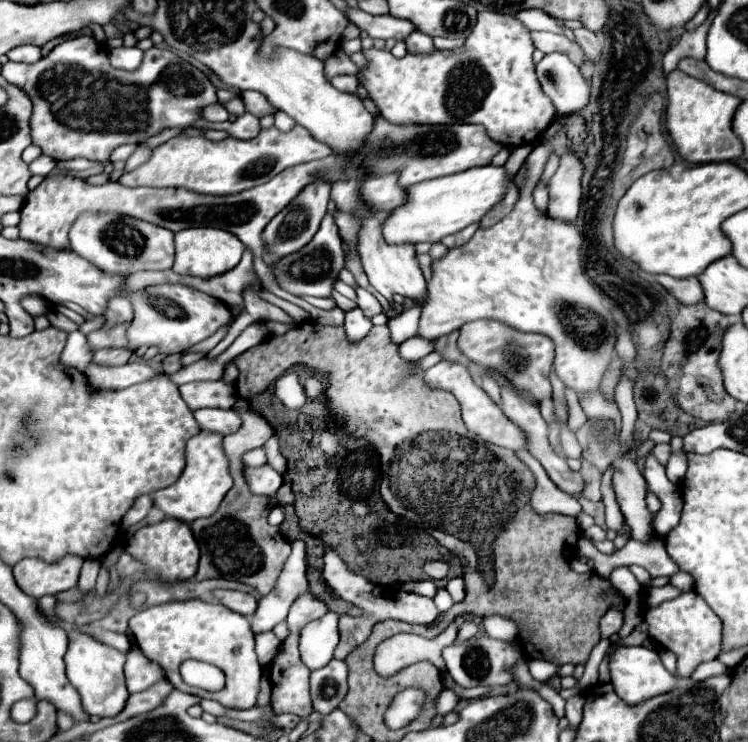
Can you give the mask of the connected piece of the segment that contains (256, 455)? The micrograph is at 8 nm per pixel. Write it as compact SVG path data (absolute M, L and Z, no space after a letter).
M259 449L259 451L249 451L243 461L249 465L249 467L259 467L259 465L265 465L267 463L267 457L265 457L265 451Z

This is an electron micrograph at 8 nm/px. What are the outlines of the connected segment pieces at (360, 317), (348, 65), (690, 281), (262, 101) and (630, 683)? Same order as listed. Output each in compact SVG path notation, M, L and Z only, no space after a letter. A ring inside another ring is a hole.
M359 307L345 313L345 331L347 331L349 339L363 339L363 335L367 335L371 331L371 327L373 327L373 323L363 315L363 311Z
M337 51L325 61L325 75L327 79L333 79L335 75L357 75L357 65L343 51Z
M657 275L659 283L673 293L681 303L699 303L703 301L703 287L697 277L687 277L687 279L673 279L669 275Z
M243 91L241 97L243 97L243 103L245 103L247 111L249 111L251 115L259 117L259 119L265 117L265 115L275 115L275 113L277 113L277 109L275 109L275 107L265 99L265 95L259 93L259 91Z
M619 647L611 655L609 671L611 671L611 683L615 685L617 695L627 705L639 705L647 699L653 699L657 695L673 691L677 687L677 681L679 681L673 673L669 673L663 667L663 663L659 659L659 653L653 651L653 649L647 649L647 647Z

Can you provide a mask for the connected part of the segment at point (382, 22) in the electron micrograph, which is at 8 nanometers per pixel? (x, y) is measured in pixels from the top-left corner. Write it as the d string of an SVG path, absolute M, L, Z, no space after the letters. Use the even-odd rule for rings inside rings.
M347 9L345 17L357 25L361 31L365 31L373 39L391 39L395 37L397 41L403 41L415 27L411 23L391 17L391 15L369 15L361 9Z

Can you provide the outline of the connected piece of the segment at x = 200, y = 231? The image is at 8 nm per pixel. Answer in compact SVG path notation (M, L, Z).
M191 227L191 229L183 229L179 233L175 233L175 265L173 271L177 275L191 275L191 277L201 277L201 279L209 279L215 275L223 275L229 269L233 269L243 251L245 245L239 243L239 239L223 229L203 229L203 227Z

